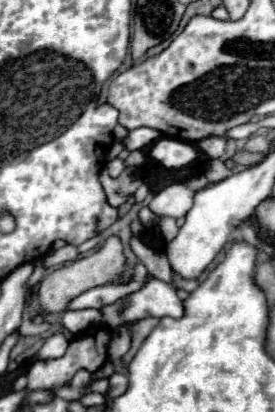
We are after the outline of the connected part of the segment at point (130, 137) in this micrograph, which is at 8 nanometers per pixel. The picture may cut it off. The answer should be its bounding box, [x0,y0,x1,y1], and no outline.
[122,127,160,151]

